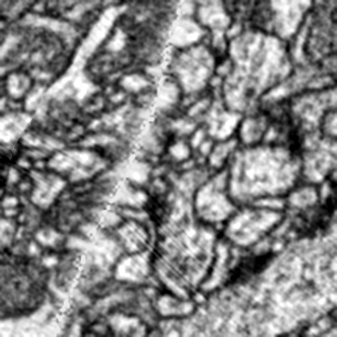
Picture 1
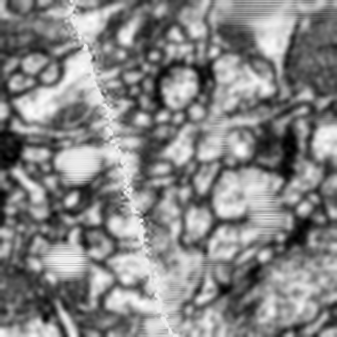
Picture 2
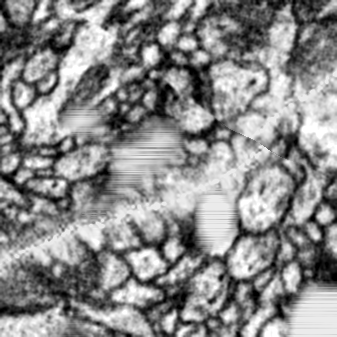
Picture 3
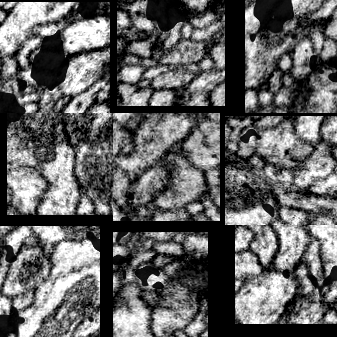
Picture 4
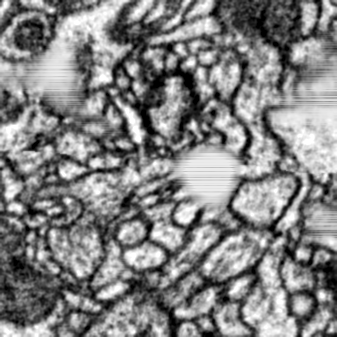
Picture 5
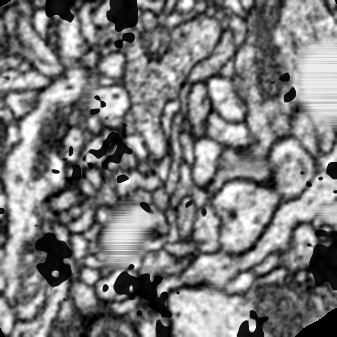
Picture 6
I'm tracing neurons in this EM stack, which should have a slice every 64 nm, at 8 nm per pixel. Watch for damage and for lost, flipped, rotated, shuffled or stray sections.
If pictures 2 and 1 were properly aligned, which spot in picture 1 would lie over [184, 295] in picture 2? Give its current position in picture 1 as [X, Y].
[197, 282]

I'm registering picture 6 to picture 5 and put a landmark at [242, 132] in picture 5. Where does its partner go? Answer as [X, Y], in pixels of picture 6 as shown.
[181, 268]

